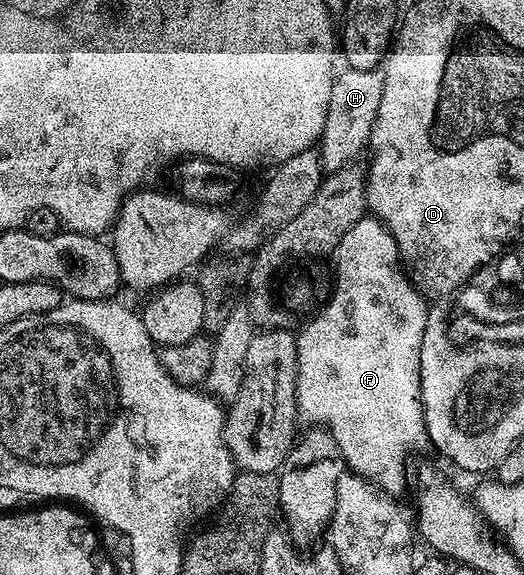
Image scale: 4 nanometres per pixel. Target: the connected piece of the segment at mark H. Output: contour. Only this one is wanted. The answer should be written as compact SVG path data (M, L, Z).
M346 68L343 71L334 76L327 119L324 120L324 131L317 149L321 167L326 174L354 164L359 159L357 157L364 154L383 95L384 74L380 70L355 71Z

